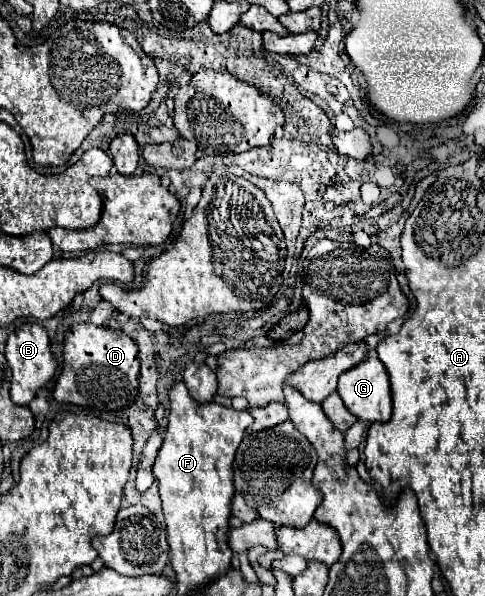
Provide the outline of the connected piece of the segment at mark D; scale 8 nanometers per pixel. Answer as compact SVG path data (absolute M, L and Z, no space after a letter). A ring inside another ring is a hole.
M77 323L65 333L63 365L53 387L53 397L59 403L79 403L91 409L123 409L137 393L137 369L137 345L123 331Z

